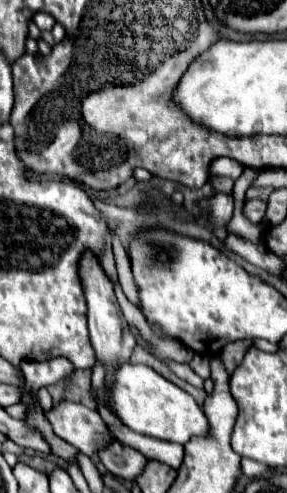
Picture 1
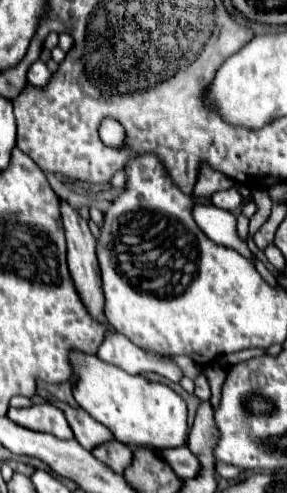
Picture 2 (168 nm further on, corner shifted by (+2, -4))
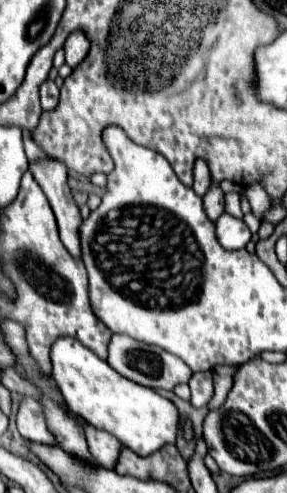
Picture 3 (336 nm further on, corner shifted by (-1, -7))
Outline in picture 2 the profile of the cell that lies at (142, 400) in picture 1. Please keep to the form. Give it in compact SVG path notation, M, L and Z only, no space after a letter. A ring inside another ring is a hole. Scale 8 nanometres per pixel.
M75 352L71 354L71 362L75 368L75 376L71 378L71 382L77 404L97 422L107 426L119 442L131 448L151 446L161 450L177 448L187 442L187 404L169 386L151 382L139 374L127 374L117 366L101 362L97 356L83 356Z

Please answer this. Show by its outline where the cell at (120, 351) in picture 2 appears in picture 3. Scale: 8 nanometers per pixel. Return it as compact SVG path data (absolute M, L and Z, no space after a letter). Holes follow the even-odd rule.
M112 335L110 347L108 347L108 365L116 369L120 375L124 375L130 381L136 381L138 385L150 387L150 389L168 389L172 391L180 383L188 383L192 377L190 367L182 363L182 359L170 355L162 347L140 343L128 335Z

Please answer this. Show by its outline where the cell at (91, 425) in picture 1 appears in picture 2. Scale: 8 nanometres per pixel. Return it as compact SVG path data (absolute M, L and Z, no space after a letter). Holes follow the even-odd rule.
M49 402L35 404L29 408L9 408L7 418L11 418L13 422L17 422L29 430L47 432L61 440L73 438L73 432L69 428L69 422L65 420L65 414L61 412L61 408L57 408Z

